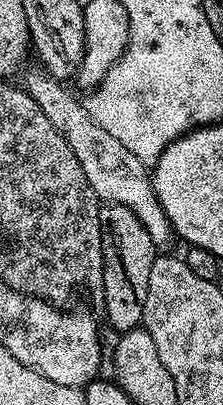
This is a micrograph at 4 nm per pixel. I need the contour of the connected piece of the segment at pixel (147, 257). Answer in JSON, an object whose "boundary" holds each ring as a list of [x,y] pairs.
{"boundary":[[[103,204],[99,208],[102,232],[102,301],[106,304],[106,317],[115,334],[127,333],[142,325],[144,299],[148,295],[148,275],[156,256],[152,235],[144,231],[144,223],[123,205]]]}

